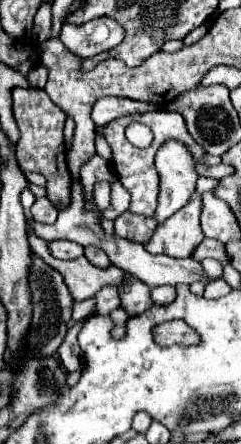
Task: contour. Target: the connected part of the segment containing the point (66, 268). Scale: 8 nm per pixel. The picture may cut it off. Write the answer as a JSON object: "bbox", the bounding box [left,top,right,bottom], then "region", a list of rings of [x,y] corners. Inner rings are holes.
{"bbox":[21,189,125,301],"region":[[[25,189],[21,193],[21,203],[23,203],[23,209],[25,209],[25,219],[27,219],[27,235],[29,235],[29,245],[31,249],[47,263],[51,265],[53,269],[57,269],[69,291],[73,293],[73,299],[75,301],[83,301],[83,299],[89,299],[93,297],[103,285],[109,285],[109,283],[115,283],[115,287],[119,289],[123,283],[125,283],[125,273],[119,269],[119,267],[109,267],[109,269],[97,269],[93,267],[85,257],[79,257],[79,259],[73,259],[73,261],[59,261],[59,259],[53,259],[49,255],[49,243],[45,239],[37,239],[37,235],[33,235],[33,217],[31,217],[31,205],[35,203],[35,195]]]}

